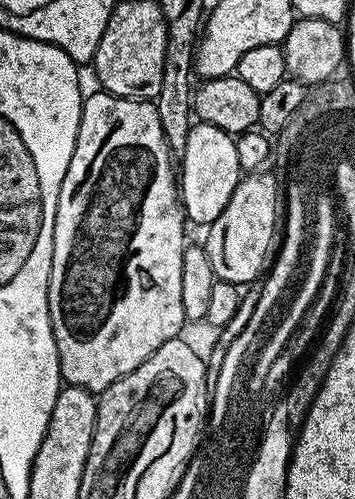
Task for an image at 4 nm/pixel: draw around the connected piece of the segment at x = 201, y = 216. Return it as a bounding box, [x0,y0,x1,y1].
[181,124,241,227]

